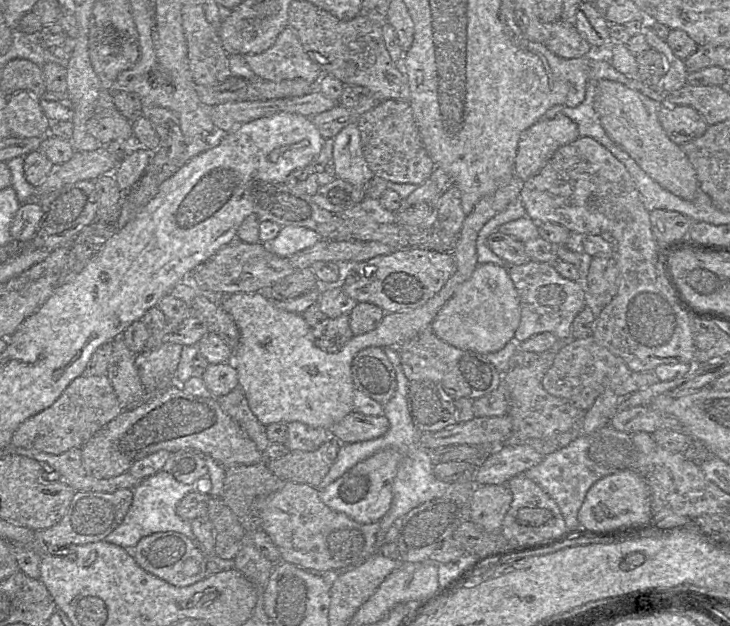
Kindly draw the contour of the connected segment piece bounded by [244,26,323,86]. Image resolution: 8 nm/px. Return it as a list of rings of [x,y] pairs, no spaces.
[[[286,27],[275,43],[260,54],[245,55],[244,60],[256,77],[281,82],[303,79],[317,86],[323,76],[321,69],[309,58],[296,32]]]

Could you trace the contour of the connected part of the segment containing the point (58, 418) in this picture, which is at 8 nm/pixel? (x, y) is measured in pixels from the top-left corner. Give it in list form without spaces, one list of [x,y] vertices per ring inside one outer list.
[[[106,375],[75,378],[48,408],[20,424],[9,447],[19,447],[49,454],[62,454],[82,447],[107,423],[123,411]]]

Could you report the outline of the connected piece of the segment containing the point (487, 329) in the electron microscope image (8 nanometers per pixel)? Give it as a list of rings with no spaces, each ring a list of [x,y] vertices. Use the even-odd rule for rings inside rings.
[[[478,264],[471,277],[456,288],[439,310],[431,330],[451,346],[486,355],[499,351],[513,340],[520,318],[519,295],[507,266]]]

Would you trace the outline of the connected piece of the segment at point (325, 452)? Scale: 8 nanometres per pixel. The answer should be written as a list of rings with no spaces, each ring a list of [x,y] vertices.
[[[331,437],[315,451],[291,451],[278,459],[267,460],[266,465],[281,480],[318,487],[335,462],[340,447],[341,443]]]

